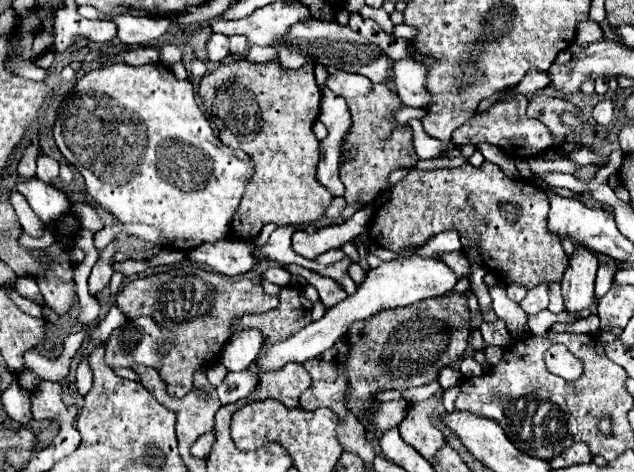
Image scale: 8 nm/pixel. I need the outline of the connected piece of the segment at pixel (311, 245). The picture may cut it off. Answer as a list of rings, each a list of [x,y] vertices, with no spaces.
[[[363,206],[361,210],[357,210],[351,218],[347,218],[341,224],[323,226],[315,230],[313,234],[305,230],[297,230],[293,234],[293,250],[309,260],[315,260],[319,254],[339,248],[345,242],[355,240],[359,234],[365,234],[369,230],[369,222],[373,214],[375,214],[373,206]]]

